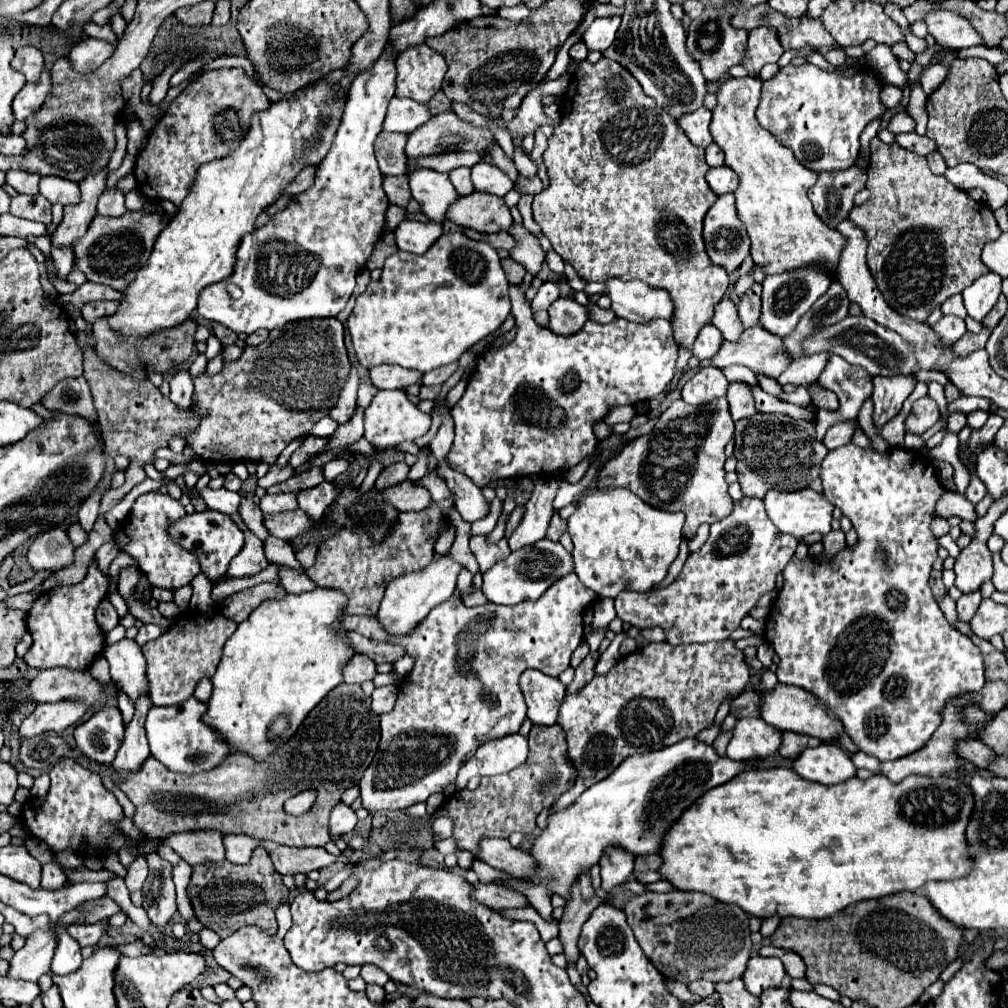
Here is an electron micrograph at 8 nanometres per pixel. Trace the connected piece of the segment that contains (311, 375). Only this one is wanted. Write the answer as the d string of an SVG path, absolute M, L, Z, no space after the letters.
M326 317L326 319L304 319L298 323L288 323L282 329L270 331L270 337L258 345L258 347L246 347L242 355L236 361L226 361L222 371L216 375L208 375L202 371L194 377L194 395L192 405L188 409L180 409L174 405L168 397L160 393L158 387L154 387L148 379L136 381L130 377L130 373L118 371L112 365L108 365L96 351L94 335L88 333L88 347L84 349L84 377L90 383L94 407L98 411L98 425L100 435L104 439L104 447L108 455L124 455L130 459L130 467L126 469L126 481L118 489L110 489L102 497L100 515L96 519L94 529L88 535L88 543L78 547L74 551L74 563L68 567L62 567L52 577L44 581L44 591L56 587L56 585L70 585L78 583L86 575L86 567L90 565L96 549L108 541L114 539L114 531L106 525L104 513L112 509L136 483L146 479L144 465L156 461L156 451L162 447L168 447L168 441L176 435L186 439L186 445L194 451L194 455L206 463L238 463L238 461L252 461L252 463L274 463L278 455L288 447L288 443L294 439L294 435L304 435L312 429L312 425L326 417L330 413L330 407L334 407L338 391L342 389L342 383L346 383L350 359L346 355L344 347L344 325L338 319Z

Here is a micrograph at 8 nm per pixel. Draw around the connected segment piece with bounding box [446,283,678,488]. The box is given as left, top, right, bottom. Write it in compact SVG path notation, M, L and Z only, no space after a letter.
M522 283L510 285L510 301L518 325L514 341L494 351L484 351L478 357L466 393L450 409L456 423L456 439L446 459L450 467L466 474L480 488L488 486L492 479L516 479L526 475L550 477L564 465L574 467L588 457L598 443L592 433L592 423L600 421L614 405L634 405L660 395L674 377L678 357L672 327L666 319L632 323L616 317L606 325L586 321L582 331L564 337L536 325Z

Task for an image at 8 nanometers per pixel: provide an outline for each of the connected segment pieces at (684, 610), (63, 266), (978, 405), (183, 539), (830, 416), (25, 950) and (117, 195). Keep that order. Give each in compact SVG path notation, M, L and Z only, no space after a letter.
M744 497L742 501L734 503L734 511L728 517L710 525L708 541L698 551L690 553L690 557L684 563L684 569L680 571L674 583L670 583L664 589L646 591L644 595L638 595L634 591L622 591L622 595L616 597L616 613L624 623L638 629L648 629L648 627L658 627L658 625L664 627L666 643L670 645L726 641L730 639L732 631L740 627L740 621L758 603L758 599L764 593L774 589L776 577L794 555L796 545L798 545L796 537L780 533L770 523L762 507L762 499Z
M52 247L52 259L54 259L54 263L56 263L56 269L58 269L58 273L60 273L60 277L62 279L66 279L66 275L72 271L72 267L74 267L74 255L72 255L72 251L68 249L68 247Z
M962 395L957 400L948 404L947 414L949 416L955 411L968 414L978 409L988 411L990 409L990 406L991 405L989 399L980 397L966 397Z
M212 509L202 511L202 513L186 515L178 523L172 523L170 533L174 535L176 543L182 543L182 547L192 549L198 555L202 573L206 573L212 581L224 577L224 573L228 571L230 559L234 555L238 555L240 549L242 549L242 545L244 545L244 531L228 515L212 511Z
M832 355L818 381L822 387L834 391L840 401L840 407L836 411L818 409L816 439L822 441L826 431L832 425L836 425L840 421L856 419L864 399L868 399L872 395L872 377L866 375L866 371L862 367L854 367L854 365L846 363L842 357Z
M50 929L34 931L26 939L26 945L14 953L6 977L38 981L40 975L50 971L52 951L54 951L54 935L50 935Z
M112 187L112 189L106 189L102 195L100 195L100 201L98 201L98 213L100 215L108 215L108 217L118 217L118 215L124 215L128 209L124 205L124 191L120 191L118 187Z

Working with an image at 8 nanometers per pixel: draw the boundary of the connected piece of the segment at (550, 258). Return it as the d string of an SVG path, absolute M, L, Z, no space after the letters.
M554 251L546 253L546 263L548 263L548 267L550 267L556 275L562 275L562 273L564 273L564 261L560 259L558 253L554 253Z

